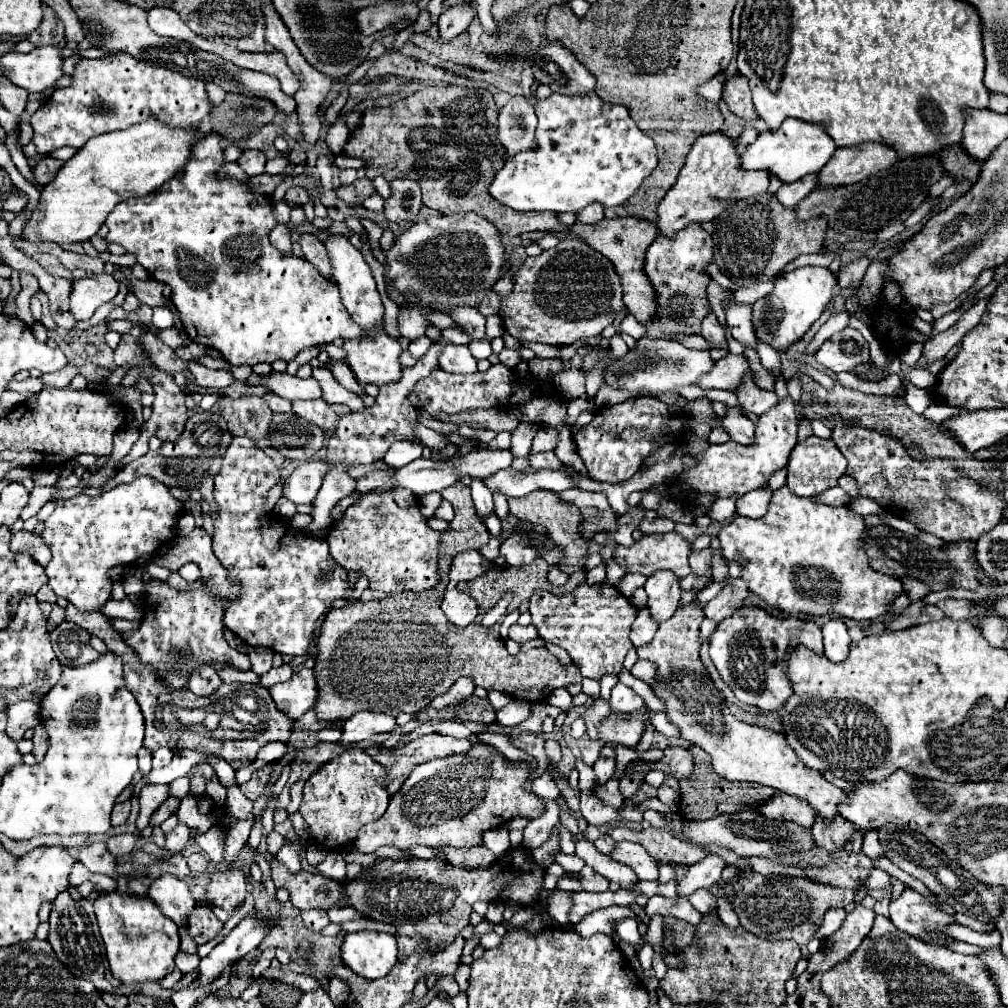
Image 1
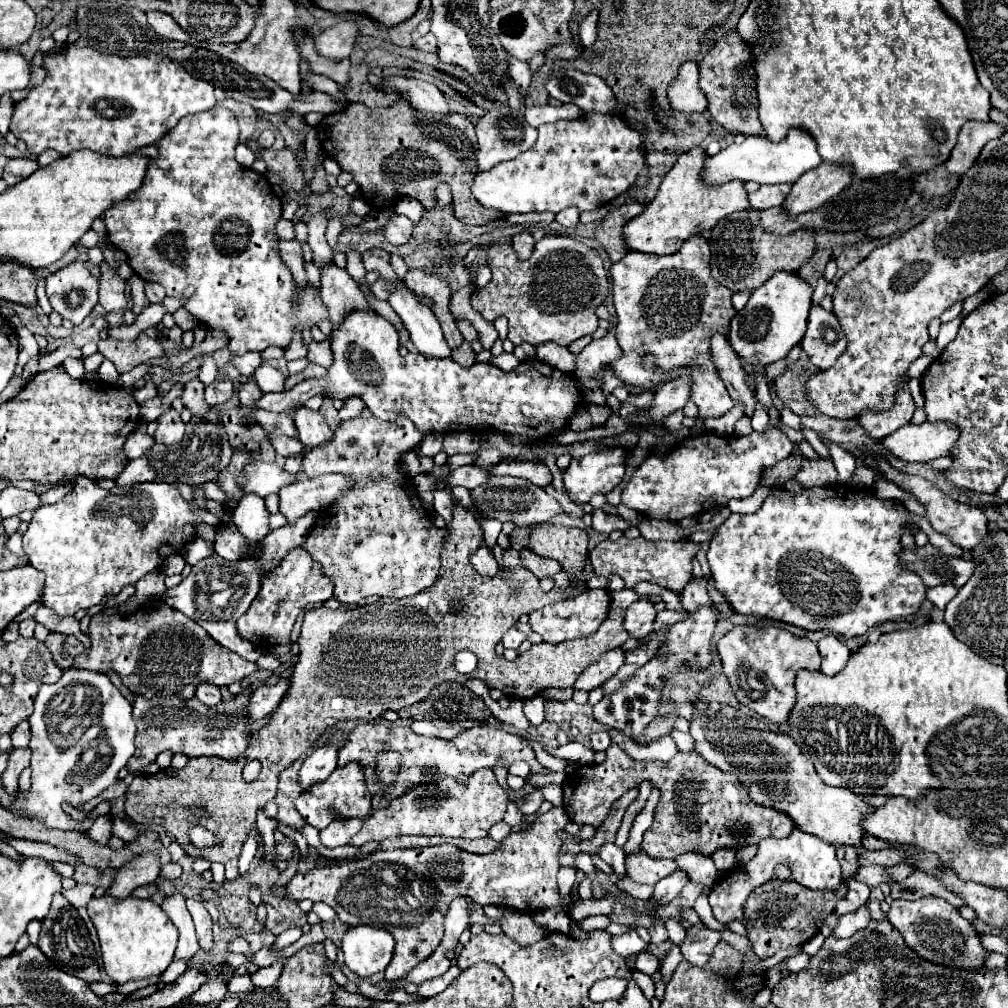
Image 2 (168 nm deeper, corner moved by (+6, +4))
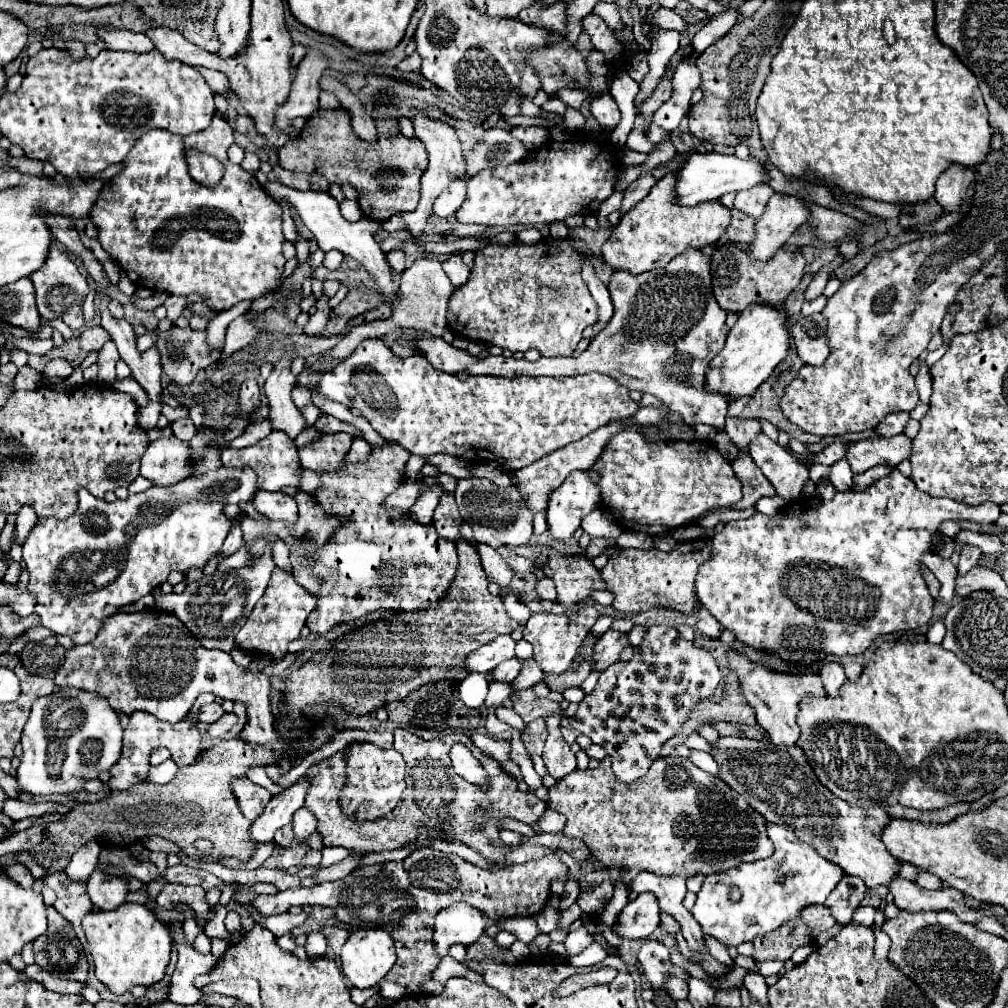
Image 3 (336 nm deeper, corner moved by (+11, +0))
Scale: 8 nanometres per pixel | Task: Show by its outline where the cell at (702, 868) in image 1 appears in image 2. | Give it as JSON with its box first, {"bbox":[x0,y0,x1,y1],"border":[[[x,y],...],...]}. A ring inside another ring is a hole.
{"bbox":[652,871,688,905],"border":[[[676,871],[672,873],[670,877],[666,879],[660,879],[656,885],[654,885],[654,893],[652,893],[652,901],[656,901],[658,905],[666,905],[670,903],[680,891],[682,887],[688,883],[688,875],[684,871]]]}

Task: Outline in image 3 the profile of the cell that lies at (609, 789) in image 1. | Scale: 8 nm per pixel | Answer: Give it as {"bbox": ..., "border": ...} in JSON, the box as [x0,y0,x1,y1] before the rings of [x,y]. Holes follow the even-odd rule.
{"bbox":[549,757,773,885],"border":[[[605,757],[599,767],[575,769],[557,781],[557,785],[549,789],[549,807],[567,817],[563,827],[567,837],[583,839],[589,851],[603,861],[605,867],[613,867],[613,883],[619,879],[619,867],[627,867],[623,881],[629,885],[635,871],[681,877],[695,873],[711,875],[731,869],[743,861],[765,859],[773,853],[773,843],[767,837],[767,821],[739,795],[725,793],[721,797],[721,779],[701,771],[685,757],[659,757],[649,767],[649,773],[633,783],[621,783],[611,769],[611,757]]]}

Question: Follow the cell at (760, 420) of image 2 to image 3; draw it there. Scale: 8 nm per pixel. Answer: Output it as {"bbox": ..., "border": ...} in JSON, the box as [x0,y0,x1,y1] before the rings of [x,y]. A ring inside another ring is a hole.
{"bbox":[747,433,809,503],"border":[[[759,433],[747,447],[747,453],[763,471],[763,475],[775,485],[777,495],[787,503],[799,499],[803,485],[809,479],[809,471],[803,463],[787,453],[779,443],[771,441],[765,433]]]}

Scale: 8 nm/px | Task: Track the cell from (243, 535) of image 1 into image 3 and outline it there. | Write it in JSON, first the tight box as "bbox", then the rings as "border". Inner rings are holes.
{"bbox":[235,567,317,659],"border":[[[277,567],[271,575],[271,581],[269,581],[263,597],[253,607],[249,619],[245,621],[245,625],[235,635],[235,643],[243,651],[249,651],[249,653],[261,651],[261,653],[269,653],[269,655],[281,659],[287,655],[289,641],[299,637],[299,631],[305,625],[305,619],[309,617],[309,613],[315,607],[317,607],[315,595],[311,595],[303,587],[299,587],[299,583],[295,581],[295,577],[289,571]]]}

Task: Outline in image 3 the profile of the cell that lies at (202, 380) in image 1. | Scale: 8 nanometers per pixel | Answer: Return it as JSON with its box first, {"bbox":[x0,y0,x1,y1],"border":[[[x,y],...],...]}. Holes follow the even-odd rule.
{"bbox":[171,417,195,441],"border":[[[183,417],[183,419],[177,419],[171,423],[171,429],[175,433],[177,439],[183,439],[183,441],[189,441],[193,435],[195,435],[195,425],[191,421],[191,417]]]}

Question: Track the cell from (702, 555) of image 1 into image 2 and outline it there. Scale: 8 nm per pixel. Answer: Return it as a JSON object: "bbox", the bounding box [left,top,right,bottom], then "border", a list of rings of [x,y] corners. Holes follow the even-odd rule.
{"bbox":[680,579,712,613],"border":[[[700,579],[700,581],[690,581],[686,585],[686,589],[680,593],[680,601],[682,601],[682,607],[690,613],[698,611],[700,607],[710,607],[712,605],[712,599],[706,591],[706,581]]]}

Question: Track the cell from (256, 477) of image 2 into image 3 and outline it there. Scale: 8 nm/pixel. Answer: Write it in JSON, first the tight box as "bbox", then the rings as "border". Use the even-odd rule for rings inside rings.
{"bbox":[23,467,257,645],"border":[[[219,467],[217,471],[189,477],[171,487],[151,487],[143,493],[129,493],[125,501],[117,499],[113,503],[93,497],[87,489],[79,489],[79,505],[71,517],[67,517],[65,521],[59,521],[55,517],[39,519],[23,543],[23,563],[29,571],[29,587],[37,595],[35,613],[41,617],[43,627],[51,629],[57,635],[69,635],[75,645],[89,643],[97,635],[105,617],[115,615],[119,607],[135,603],[143,595],[163,585],[171,571],[185,573],[191,567],[205,567],[207,559],[221,549],[225,537],[233,527],[233,524],[225,524],[223,507],[227,503],[247,503],[255,497],[257,491],[257,475],[255,471],[251,471],[251,467]],[[99,551],[115,551],[115,559],[123,561],[123,571],[113,583],[105,587],[95,587],[91,583],[67,583],[65,587],[61,587],[57,583],[57,569],[65,559],[77,559],[77,565],[81,567],[81,559],[91,559],[91,555]]]}

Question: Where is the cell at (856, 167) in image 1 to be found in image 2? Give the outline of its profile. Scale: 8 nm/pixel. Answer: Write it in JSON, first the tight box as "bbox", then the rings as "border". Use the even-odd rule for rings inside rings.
{"bbox":[782,161,852,217],"border":[[[822,161],[816,169],[808,171],[792,185],[782,209],[788,213],[788,217],[818,209],[834,195],[838,195],[844,187],[848,187],[850,179],[852,175],[848,169],[834,167],[834,163]]]}

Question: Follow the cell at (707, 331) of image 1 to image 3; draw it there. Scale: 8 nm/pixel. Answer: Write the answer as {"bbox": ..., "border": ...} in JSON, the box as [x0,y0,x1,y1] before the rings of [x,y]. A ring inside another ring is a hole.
{"bbox":[725,417,761,451],"border":[[[725,417],[725,431],[731,441],[741,449],[747,451],[747,443],[761,433],[757,419],[741,419],[741,417]]]}

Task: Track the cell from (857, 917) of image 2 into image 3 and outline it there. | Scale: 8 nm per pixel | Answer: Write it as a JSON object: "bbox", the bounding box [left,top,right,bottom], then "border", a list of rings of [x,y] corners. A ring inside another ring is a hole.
{"bbox":[853,905,875,927],"border":[[[859,905],[853,913],[853,921],[855,925],[865,925],[865,927],[871,927],[873,925],[873,917],[875,917],[875,909],[869,907],[869,905]]]}

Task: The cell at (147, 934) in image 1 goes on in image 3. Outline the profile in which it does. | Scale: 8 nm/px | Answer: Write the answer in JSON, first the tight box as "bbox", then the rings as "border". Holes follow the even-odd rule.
{"bbox":[83,903,171,993],"border":[[[123,903],[115,911],[89,911],[83,917],[97,979],[113,993],[125,993],[135,985],[159,983],[171,957],[171,935],[147,905]]]}

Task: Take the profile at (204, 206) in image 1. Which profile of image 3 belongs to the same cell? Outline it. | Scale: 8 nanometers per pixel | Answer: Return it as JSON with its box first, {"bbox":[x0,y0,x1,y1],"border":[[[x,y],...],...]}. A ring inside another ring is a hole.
{"bbox":[91,115,285,313],"border":[[[215,115],[207,129],[185,137],[167,129],[153,129],[135,143],[127,161],[123,161],[125,169],[107,181],[91,211],[91,221],[99,229],[99,243],[121,265],[135,287],[159,293],[167,291],[169,295],[197,293],[215,313],[223,313],[241,301],[255,301],[279,289],[285,265],[281,253],[281,207],[265,193],[253,173],[247,173],[241,165],[229,161],[227,149],[231,145],[233,129],[223,115]],[[189,149],[207,153],[223,163],[225,173],[215,187],[205,187],[187,173]]]}

